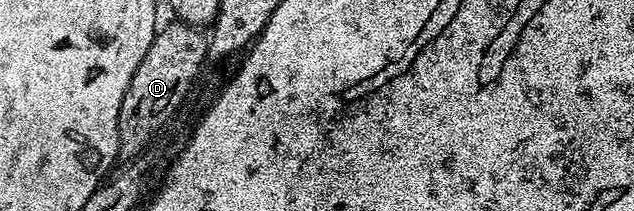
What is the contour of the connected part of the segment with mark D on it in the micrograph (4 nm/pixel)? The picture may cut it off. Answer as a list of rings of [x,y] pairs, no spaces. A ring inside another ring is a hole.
[[[173,20],[170,26],[162,25],[147,48],[147,56],[135,68],[131,84],[123,96],[119,112],[119,154],[125,160],[137,160],[141,153],[157,138],[157,133],[173,118],[173,113],[185,102],[201,65],[206,65],[209,43],[198,27]]]

